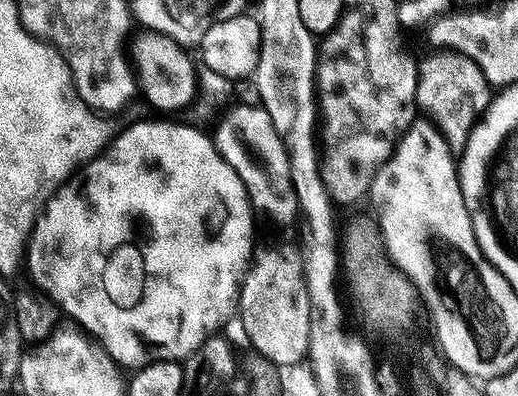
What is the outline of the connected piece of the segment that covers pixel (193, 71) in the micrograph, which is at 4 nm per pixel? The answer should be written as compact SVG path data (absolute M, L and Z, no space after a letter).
M149 31L139 32L139 37L135 36L132 41L132 68L134 71L134 80L138 82L138 93L146 96L146 101L154 109L164 109L165 114L170 113L173 109L182 109L193 106L200 90L198 87L198 69L196 61L189 57L187 50L181 45L177 45L168 35L160 35Z

